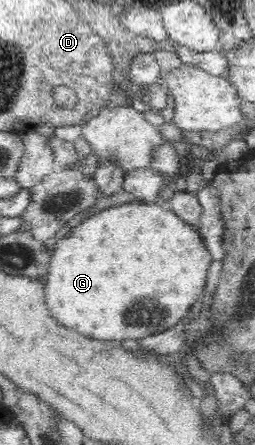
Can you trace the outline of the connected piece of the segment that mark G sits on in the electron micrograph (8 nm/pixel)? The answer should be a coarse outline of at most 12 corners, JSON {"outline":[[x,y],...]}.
{"outline":[[133,201],[78,219],[46,275],[92,339],[174,327],[214,261],[198,227]]}

